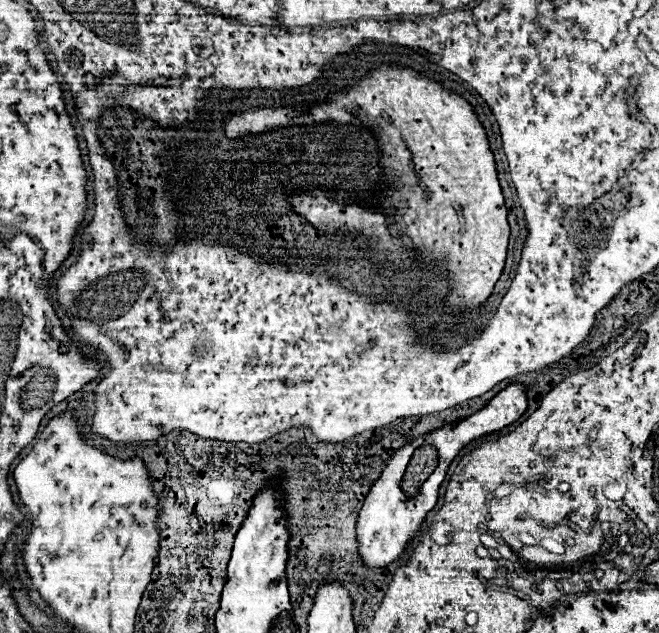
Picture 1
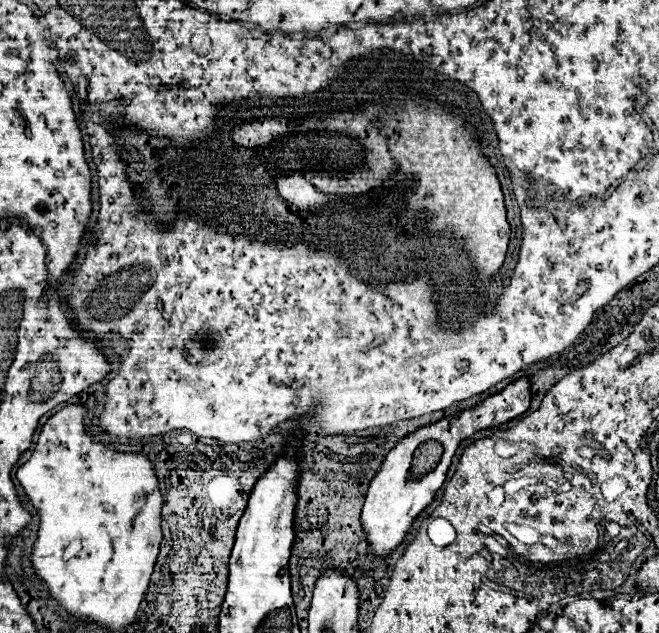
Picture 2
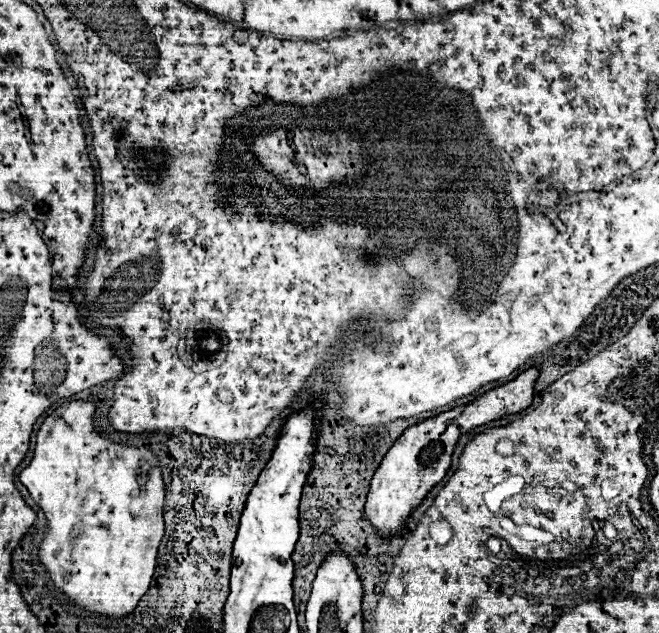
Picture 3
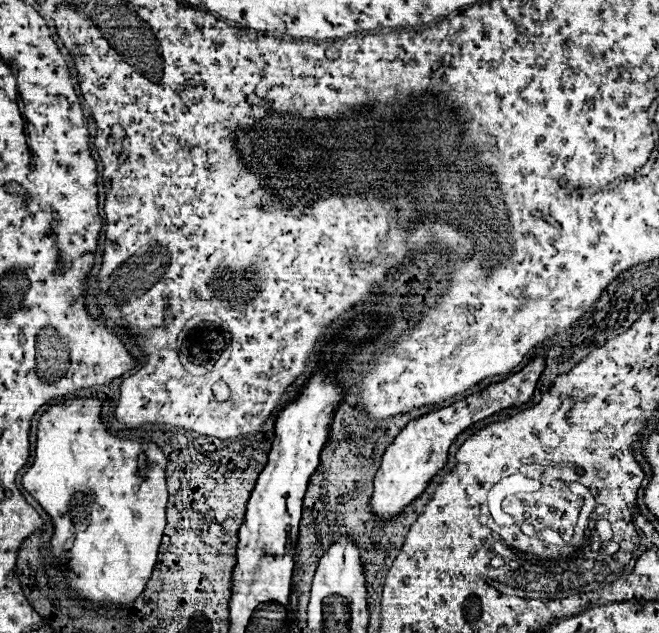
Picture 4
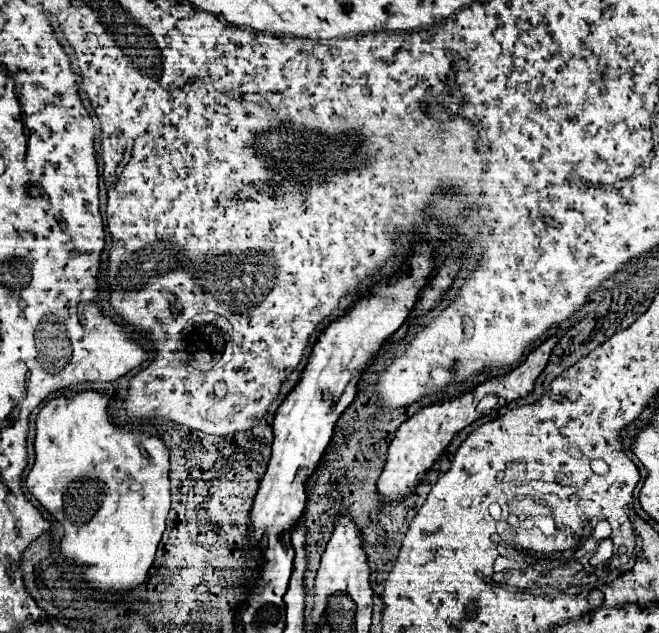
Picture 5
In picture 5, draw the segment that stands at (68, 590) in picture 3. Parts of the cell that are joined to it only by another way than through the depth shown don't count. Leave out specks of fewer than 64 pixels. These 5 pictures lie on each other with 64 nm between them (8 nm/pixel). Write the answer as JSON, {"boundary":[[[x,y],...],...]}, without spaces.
{"boundary":[[[96,390],[68,392],[50,400],[36,418],[36,462],[26,478],[26,486],[62,524],[62,554],[84,566],[86,582],[96,590],[128,592],[144,582],[164,534],[170,510],[170,454],[158,436],[112,424],[108,404],[110,396]]]}

